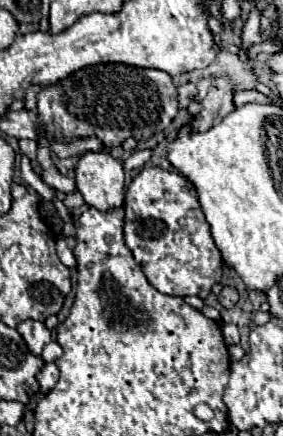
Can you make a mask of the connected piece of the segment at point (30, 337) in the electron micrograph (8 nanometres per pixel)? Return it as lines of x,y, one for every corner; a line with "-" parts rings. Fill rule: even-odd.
25,320
17,326
17,332
23,336
23,340
27,342
27,346
31,348
31,352
41,354
43,346
51,342
51,332
47,330
47,326
43,322
35,322
35,320

